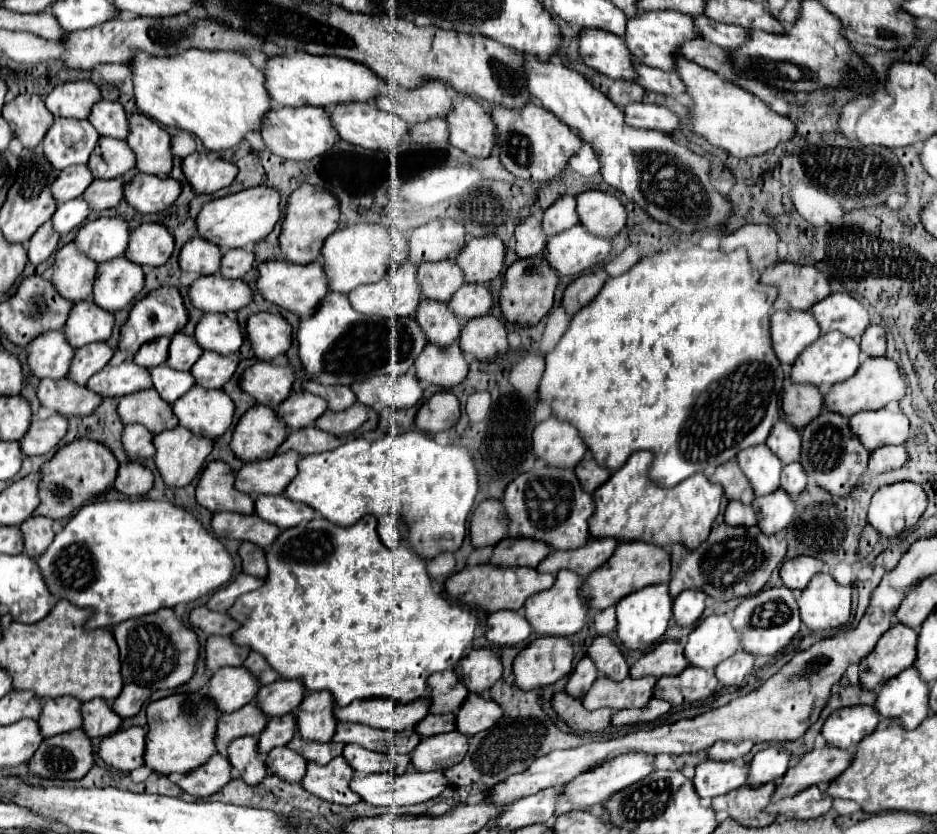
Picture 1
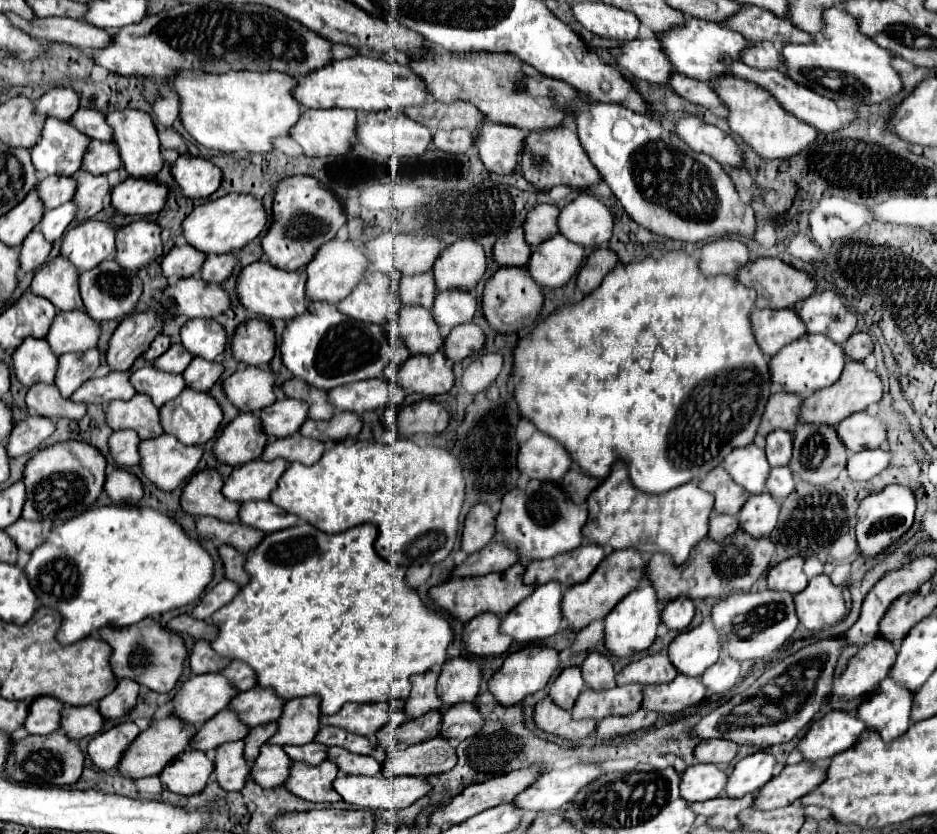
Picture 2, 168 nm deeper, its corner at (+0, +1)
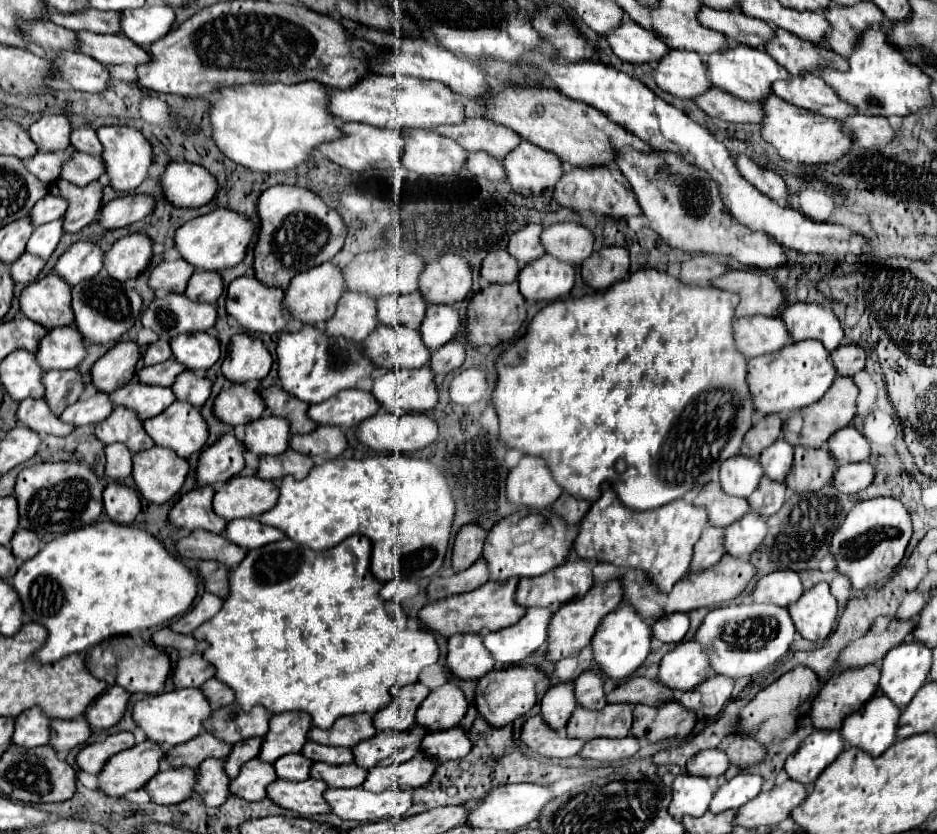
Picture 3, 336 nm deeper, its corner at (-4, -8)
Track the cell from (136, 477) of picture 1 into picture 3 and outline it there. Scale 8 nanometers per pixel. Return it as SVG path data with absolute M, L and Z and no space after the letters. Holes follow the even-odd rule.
M109 483L103 491L103 507L111 521L121 525L131 525L141 511L139 495L135 489L121 485L121 483Z

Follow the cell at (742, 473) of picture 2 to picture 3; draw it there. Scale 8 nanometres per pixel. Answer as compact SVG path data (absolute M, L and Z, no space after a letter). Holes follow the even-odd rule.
M735 455L727 459L719 471L721 487L727 495L747 497L755 487L759 485L759 479L763 477L763 471L759 467L757 459L747 459L743 455Z

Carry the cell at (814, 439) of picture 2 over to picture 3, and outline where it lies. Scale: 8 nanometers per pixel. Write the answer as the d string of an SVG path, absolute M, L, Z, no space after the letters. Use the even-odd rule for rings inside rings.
M795 447L793 467L785 477L785 485L793 493L819 491L823 485L827 485L831 481L835 467L837 467L837 463L831 459L827 449Z

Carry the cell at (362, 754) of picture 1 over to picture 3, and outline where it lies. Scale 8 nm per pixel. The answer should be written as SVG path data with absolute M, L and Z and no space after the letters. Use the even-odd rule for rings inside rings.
M313 763L309 775L313 779L323 779L329 787L341 789L341 787L359 787L363 779L367 777L367 769L349 763L349 765L329 765L329 763Z

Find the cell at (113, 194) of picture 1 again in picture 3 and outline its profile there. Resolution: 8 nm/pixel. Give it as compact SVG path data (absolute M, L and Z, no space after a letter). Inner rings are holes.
M63 179L57 181L59 195L67 199L67 211L63 215L63 229L67 233L77 233L89 225L101 211L101 193L103 187L99 181L93 181L85 187L77 187Z

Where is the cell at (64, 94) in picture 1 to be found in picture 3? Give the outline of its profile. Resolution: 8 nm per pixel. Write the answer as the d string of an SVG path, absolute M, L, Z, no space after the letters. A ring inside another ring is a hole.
M43 115L39 121L35 121L29 129L29 135L33 143L37 145L37 151L65 151L69 147L69 133L71 123L65 115Z

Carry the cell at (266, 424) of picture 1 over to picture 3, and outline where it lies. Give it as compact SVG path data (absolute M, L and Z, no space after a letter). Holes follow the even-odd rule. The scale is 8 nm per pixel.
M223 435L217 443L209 445L201 455L195 469L197 485L213 487L215 483L225 483L237 475L243 465L245 451L235 435Z

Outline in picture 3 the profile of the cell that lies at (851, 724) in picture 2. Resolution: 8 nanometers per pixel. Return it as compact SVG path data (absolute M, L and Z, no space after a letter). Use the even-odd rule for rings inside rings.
M813 731L799 749L787 757L785 773L799 783L813 783L821 771L837 759L845 743L839 731Z

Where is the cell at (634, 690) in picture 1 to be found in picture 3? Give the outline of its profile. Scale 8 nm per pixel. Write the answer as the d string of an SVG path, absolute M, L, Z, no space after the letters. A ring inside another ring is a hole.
M627 703L605 705L601 711L587 711L577 707L567 723L567 735L581 741L597 737L621 739L627 737L633 723L633 707Z

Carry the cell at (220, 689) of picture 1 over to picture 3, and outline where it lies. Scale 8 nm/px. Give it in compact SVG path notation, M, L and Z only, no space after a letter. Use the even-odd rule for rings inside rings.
M175 689L169 693L159 693L145 697L133 705L133 721L147 735L149 741L159 743L169 749L179 743L187 743L203 731L203 719L211 715L207 699L203 699L201 689Z

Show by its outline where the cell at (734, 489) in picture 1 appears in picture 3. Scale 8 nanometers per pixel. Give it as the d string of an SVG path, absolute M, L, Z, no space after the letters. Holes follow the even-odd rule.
M717 481L707 483L699 491L699 495L695 497L693 503L707 509L709 523L713 527L727 527L749 511L747 501L743 497L731 497L731 495L723 493L723 489L719 487Z

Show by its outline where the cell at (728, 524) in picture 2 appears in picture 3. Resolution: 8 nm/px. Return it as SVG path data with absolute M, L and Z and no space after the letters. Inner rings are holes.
M707 527L695 545L693 551L693 561L691 561L691 571L701 571L713 567L721 557L723 557L723 547L719 547L719 539L723 539L723 529L717 527Z

